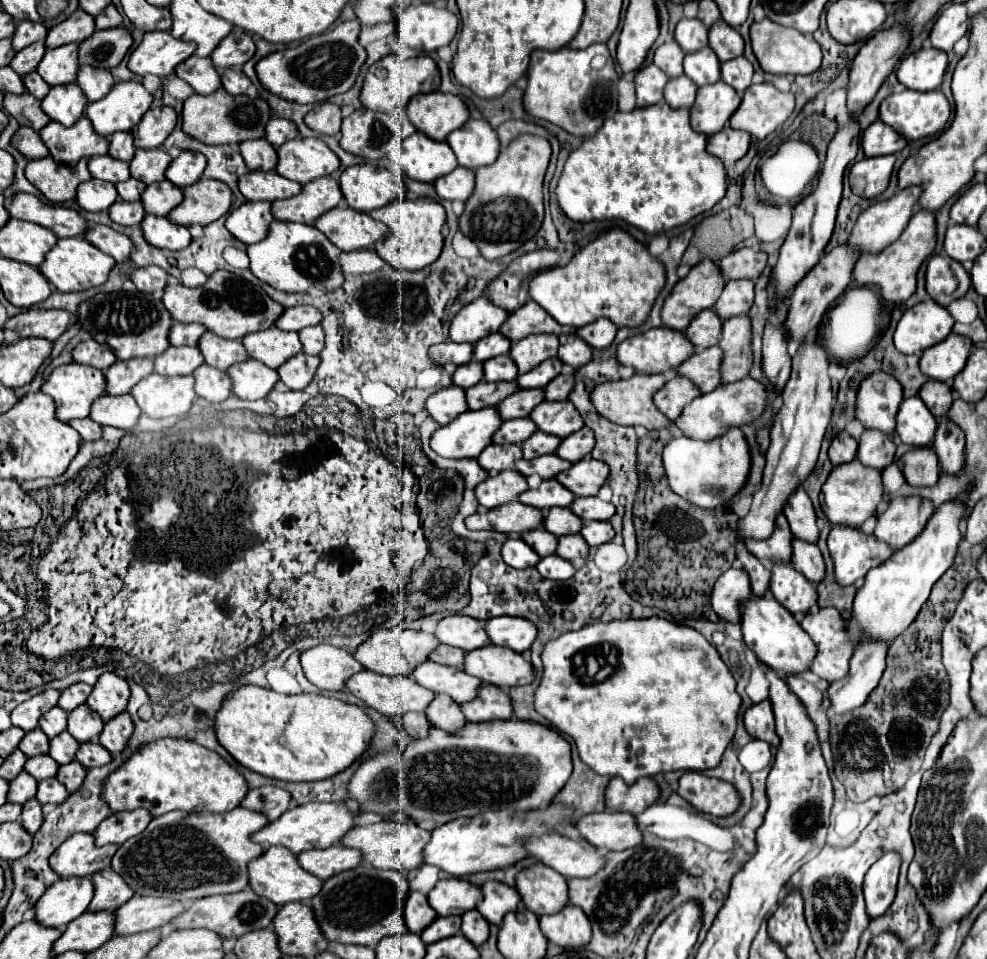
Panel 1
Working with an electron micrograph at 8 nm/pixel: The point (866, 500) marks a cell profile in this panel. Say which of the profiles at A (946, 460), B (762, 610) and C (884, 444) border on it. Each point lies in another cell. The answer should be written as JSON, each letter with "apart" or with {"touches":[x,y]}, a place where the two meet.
{"A":"apart","B":"apart","C":{"touches":[868,466]}}

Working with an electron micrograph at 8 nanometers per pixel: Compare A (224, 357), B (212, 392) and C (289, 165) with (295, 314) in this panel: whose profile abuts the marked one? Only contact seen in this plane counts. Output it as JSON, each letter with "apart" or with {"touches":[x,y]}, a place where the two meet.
{"A":"apart","B":"apart","C":"apart"}

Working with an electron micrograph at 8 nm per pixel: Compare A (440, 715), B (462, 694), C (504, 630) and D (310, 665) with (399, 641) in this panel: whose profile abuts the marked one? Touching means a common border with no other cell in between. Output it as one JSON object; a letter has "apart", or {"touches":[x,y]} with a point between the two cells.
{"A":"apart","B":{"touches":[416,665]},"C":"apart","D":{"touches":[358,661]}}

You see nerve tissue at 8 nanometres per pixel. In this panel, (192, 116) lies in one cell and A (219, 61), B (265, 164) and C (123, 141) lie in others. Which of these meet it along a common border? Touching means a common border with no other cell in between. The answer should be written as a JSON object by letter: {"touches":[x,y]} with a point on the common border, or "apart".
{"A":"apart","B":{"touches":[251,139]},"C":"apart"}

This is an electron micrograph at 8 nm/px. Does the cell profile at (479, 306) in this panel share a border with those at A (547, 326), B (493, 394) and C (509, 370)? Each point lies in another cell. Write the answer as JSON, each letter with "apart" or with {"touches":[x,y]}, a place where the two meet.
{"A":{"touches":[502,323]},"B":"apart","C":"apart"}

